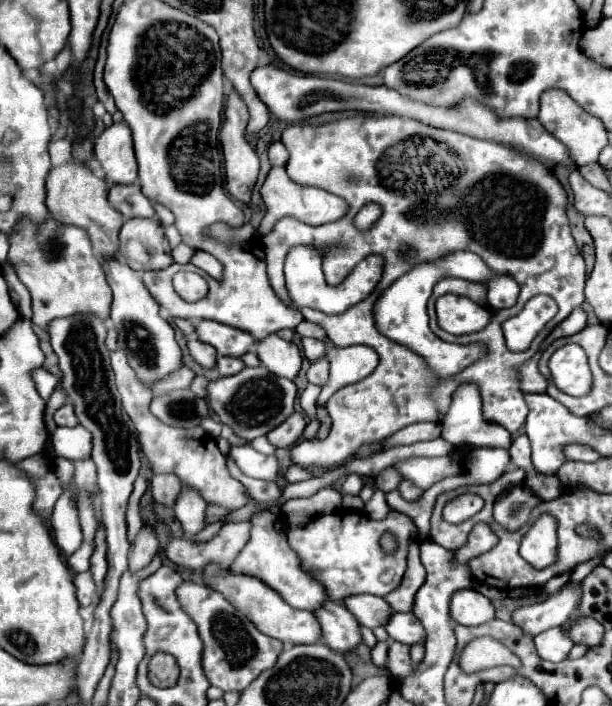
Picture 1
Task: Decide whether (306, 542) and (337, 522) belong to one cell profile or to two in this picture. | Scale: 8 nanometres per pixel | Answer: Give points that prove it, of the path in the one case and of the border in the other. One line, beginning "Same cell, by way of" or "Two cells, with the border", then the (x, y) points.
Same cell, by way of (321, 532)

